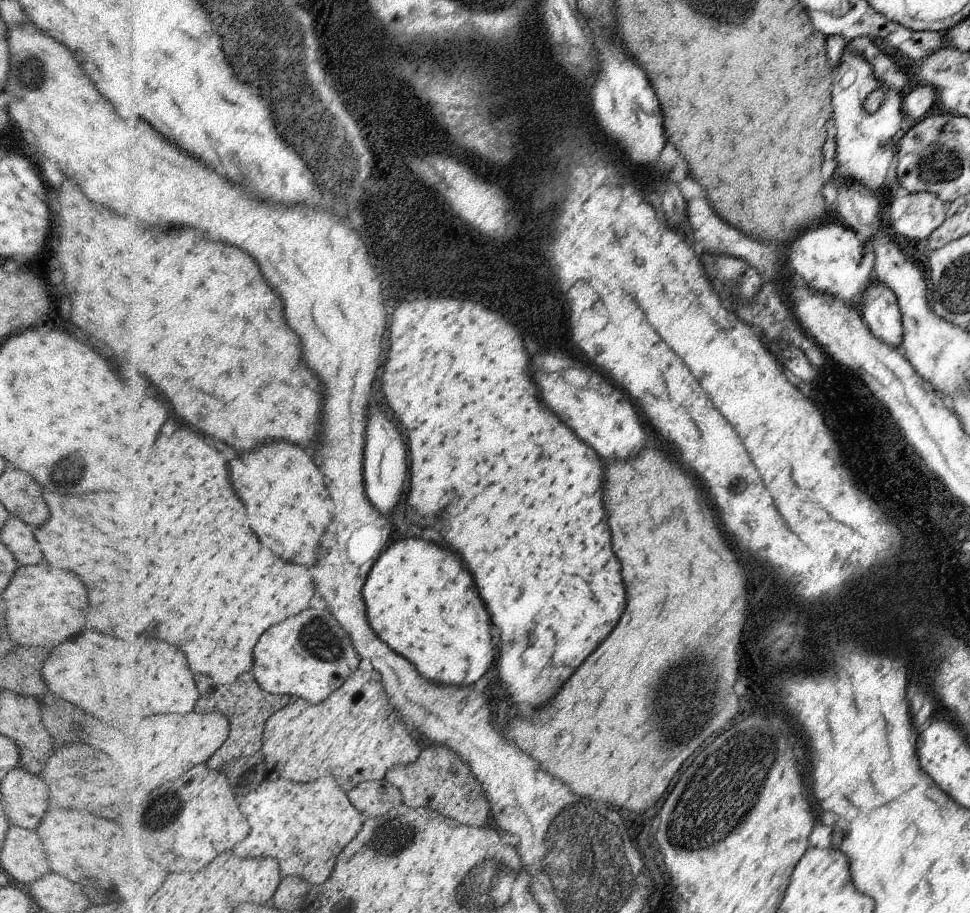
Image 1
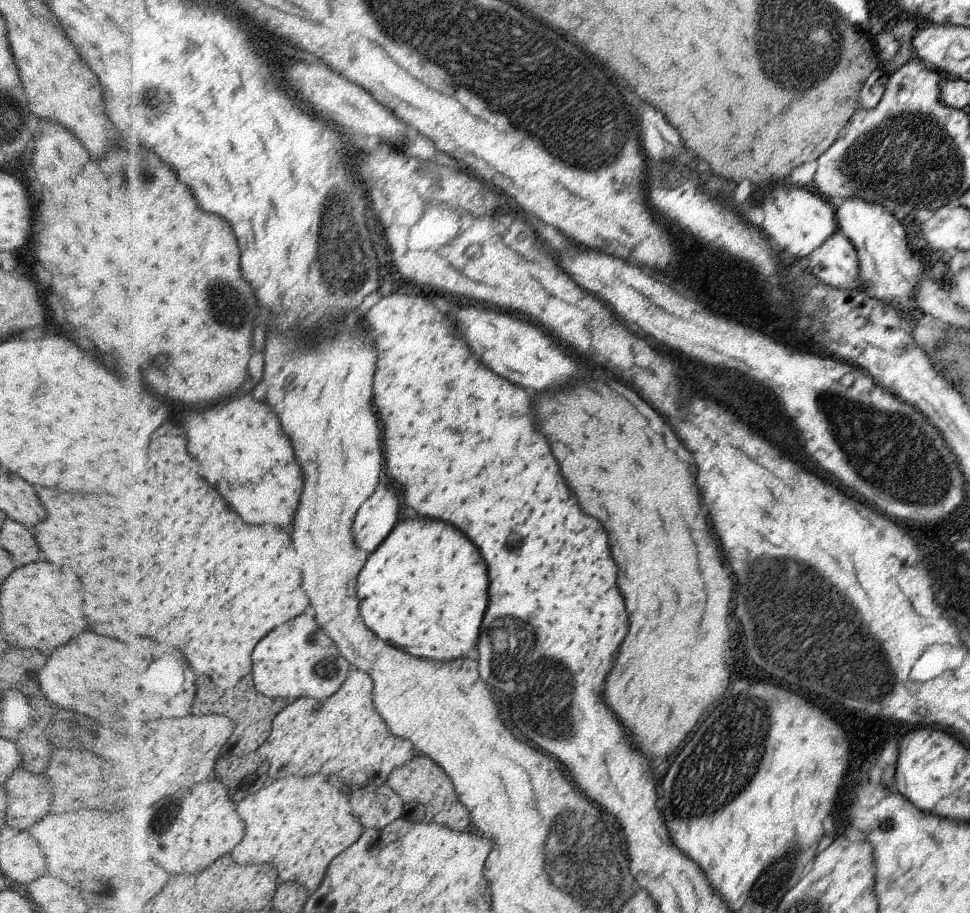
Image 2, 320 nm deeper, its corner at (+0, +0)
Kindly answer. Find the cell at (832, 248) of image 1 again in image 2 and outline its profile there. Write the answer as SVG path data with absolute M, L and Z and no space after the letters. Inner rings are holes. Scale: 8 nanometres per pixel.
M776 186L768 192L761 205L764 211L764 222L761 229L768 236L769 244L776 251L782 250L792 260L806 261L820 244L825 243L836 230L834 210L830 204L826 204L818 194L806 190L806 187Z

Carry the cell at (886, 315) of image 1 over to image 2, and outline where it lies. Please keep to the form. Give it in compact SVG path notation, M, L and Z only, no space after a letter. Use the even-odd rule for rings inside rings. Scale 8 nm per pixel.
M836 232L820 244L805 265L810 274L826 285L863 292L856 250L842 232Z

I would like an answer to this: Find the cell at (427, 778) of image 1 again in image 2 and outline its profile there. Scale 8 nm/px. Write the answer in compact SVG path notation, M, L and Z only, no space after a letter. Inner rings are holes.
M430 758L410 759L405 765L395 768L391 772L386 784L402 797L405 812L404 816L412 822L438 823L449 829L462 832L470 824L468 810L458 802L458 794L444 774L444 770L432 762Z

